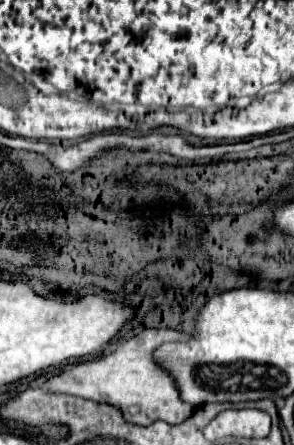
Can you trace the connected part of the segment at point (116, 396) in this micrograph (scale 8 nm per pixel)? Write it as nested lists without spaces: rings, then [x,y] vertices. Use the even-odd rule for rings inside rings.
[[[144,330],[142,334],[134,336],[132,340],[122,342],[116,352],[102,356],[98,360],[88,360],[74,364],[72,368],[66,368],[62,374],[52,376],[44,390],[48,392],[62,392],[72,394],[80,398],[88,398],[94,402],[106,402],[112,406],[122,408],[124,418],[128,422],[148,426],[156,420],[168,422],[168,424],[182,424],[184,422],[184,406],[186,406],[186,418],[194,412],[194,406],[182,402],[178,394],[178,386],[174,386],[174,378],[158,362],[154,362],[154,350],[166,342],[186,342],[190,334],[178,332],[178,330]],[[152,380],[154,380],[154,392],[152,392]]]

